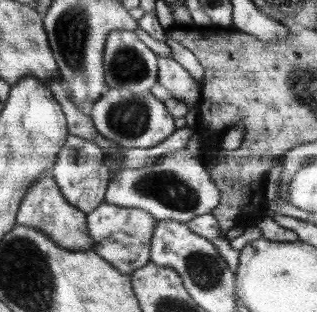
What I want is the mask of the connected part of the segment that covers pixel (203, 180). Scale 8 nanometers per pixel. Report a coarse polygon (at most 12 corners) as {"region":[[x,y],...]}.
{"region":[[186,149],[121,169],[104,201],[157,221],[211,213],[221,192]]}

